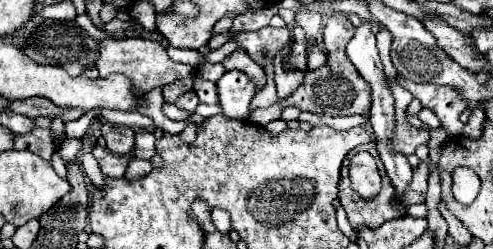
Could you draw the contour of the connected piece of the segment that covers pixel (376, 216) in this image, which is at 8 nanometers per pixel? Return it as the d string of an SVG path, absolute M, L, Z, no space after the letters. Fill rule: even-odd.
M367 143L357 146L345 158L343 168L341 168L341 180L339 180L339 200L347 212L347 218L353 226L353 230L359 230L363 226L369 228L379 228L383 222L393 220L393 218L401 218L399 212L395 212L395 208L391 208L391 196L395 196L395 190L391 188L391 180L387 180L383 162L381 162L375 143ZM367 150L375 158L379 173L382 178L382 188L379 196L365 200L361 198L357 192L353 192L351 182L349 182L349 162L352 155Z

